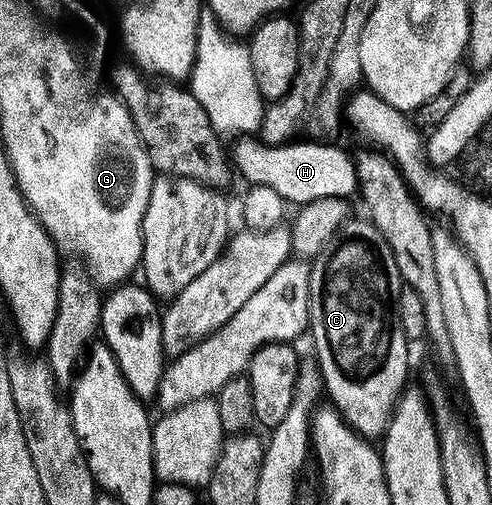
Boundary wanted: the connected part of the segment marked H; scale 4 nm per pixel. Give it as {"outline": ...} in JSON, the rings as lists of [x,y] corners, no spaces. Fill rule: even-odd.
{"outline":[[[239,136],[234,139],[235,147],[230,147],[229,150],[229,158],[233,163],[233,170],[236,175],[239,174],[244,178],[244,183],[254,184],[257,186],[268,186],[269,188],[273,188],[273,192],[277,192],[277,196],[283,198],[284,203],[291,204],[291,202],[295,202],[294,205],[296,207],[305,206],[310,202],[315,200],[325,200],[326,198],[342,198],[344,200],[350,199],[350,194],[353,195],[357,190],[357,183],[355,181],[355,163],[356,159],[354,157],[350,158],[349,155],[346,154],[345,151],[342,150],[339,146],[330,146],[327,142],[299,142],[300,140],[294,141],[292,144],[280,145],[278,148],[272,148],[270,145],[267,145],[258,137],[255,136]]]}

